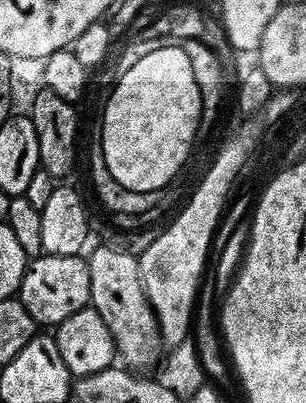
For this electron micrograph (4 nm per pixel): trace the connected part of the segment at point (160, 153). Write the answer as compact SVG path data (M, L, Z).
M184 46L177 49L159 49L157 55L142 57L141 63L127 72L125 79L117 86L117 95L111 96L109 116L103 123L103 133L99 136L99 148L106 159L107 169L115 181L125 183L125 187L148 189L157 183L166 183L178 178L181 166L189 155L193 134L201 123L201 98L199 85L195 85L195 73L191 69L191 57Z

